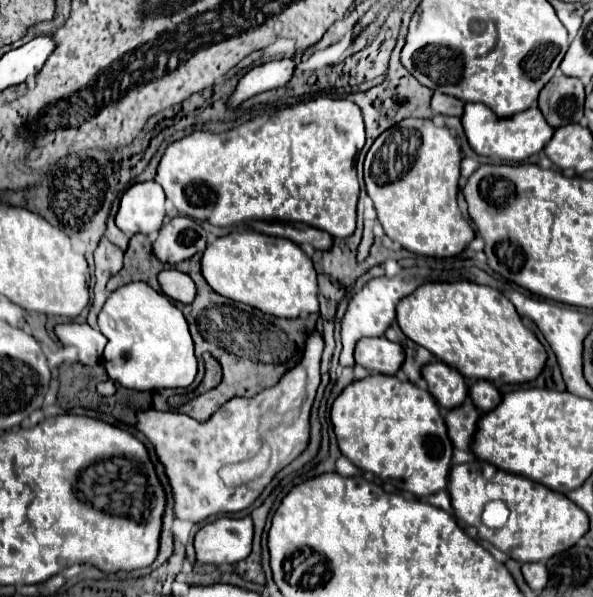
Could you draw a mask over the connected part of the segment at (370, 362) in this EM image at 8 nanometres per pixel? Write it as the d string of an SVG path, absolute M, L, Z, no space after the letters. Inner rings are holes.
M386 337L360 339L354 347L354 359L370 371L394 375L404 361L404 349Z

